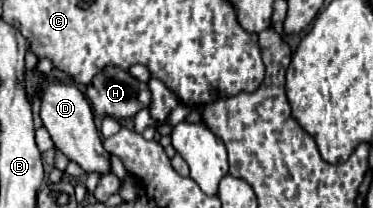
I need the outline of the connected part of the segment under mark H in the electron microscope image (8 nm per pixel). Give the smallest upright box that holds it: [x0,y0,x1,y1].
[87,66,151,120]

